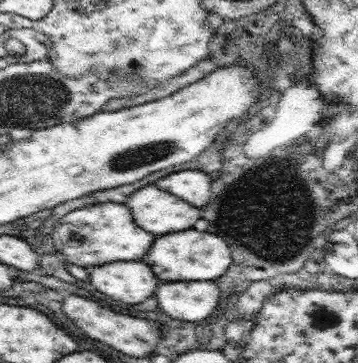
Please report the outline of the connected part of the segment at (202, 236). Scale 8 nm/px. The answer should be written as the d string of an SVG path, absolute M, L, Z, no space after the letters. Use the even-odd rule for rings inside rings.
M184 230L184 232L170 232L166 236L156 238L148 254L144 256L144 262L154 270L154 274L162 282L176 282L176 280L209 280L222 276L228 266L232 264L232 254L228 244L216 234L210 232L196 232L196 230Z

